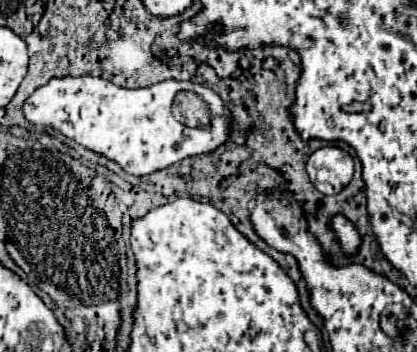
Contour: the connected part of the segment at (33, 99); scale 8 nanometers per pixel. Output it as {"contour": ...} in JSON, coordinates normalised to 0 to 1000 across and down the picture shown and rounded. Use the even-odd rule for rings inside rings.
{"contour":[[[146,219],[146,224],[122,224],[113,241],[94,247],[55,298],[55,327],[94,355],[113,355],[127,366],[141,366],[156,389],[180,395],[185,406],[194,406],[199,418],[233,429],[271,457],[281,457],[305,491],[343,503],[343,497],[362,497],[381,480],[396,480],[424,457],[439,457],[444,446],[463,446],[463,440],[487,440],[487,435],[506,435],[520,418],[540,412],[549,401],[549,384],[559,372],[559,327],[544,304],[544,293],[496,241],[487,236],[468,236],[468,230],[386,230],[357,247],[338,247],[338,253],[300,253],[285,241],[271,241],[266,230],[252,224],[233,224],[233,219]],[[424,259],[468,259],[472,270],[487,276],[487,287],[501,298],[506,321],[511,321],[511,344],[506,344],[506,366],[496,366],[496,378],[468,378],[468,366],[448,366],[444,355],[434,355],[429,344],[420,344],[415,321],[410,321],[410,293]]]}

